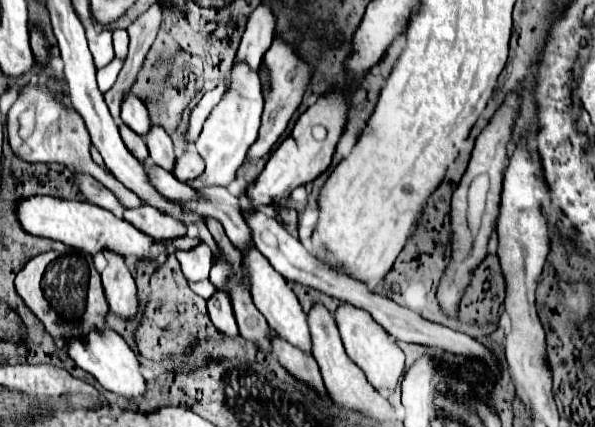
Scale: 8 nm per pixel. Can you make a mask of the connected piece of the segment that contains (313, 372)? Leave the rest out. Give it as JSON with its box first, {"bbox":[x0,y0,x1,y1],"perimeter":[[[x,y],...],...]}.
{"bbox":[269,331,325,393],"perimeter":[[[271,331],[271,339],[269,339],[269,347],[271,351],[277,355],[279,363],[283,363],[283,367],[287,371],[291,371],[291,375],[295,375],[299,381],[307,383],[309,387],[317,389],[319,393],[325,393],[325,385],[321,381],[321,373],[317,367],[317,361],[311,353],[305,353],[299,347],[293,347],[291,343],[287,343],[283,337],[279,337],[275,331]]]}

